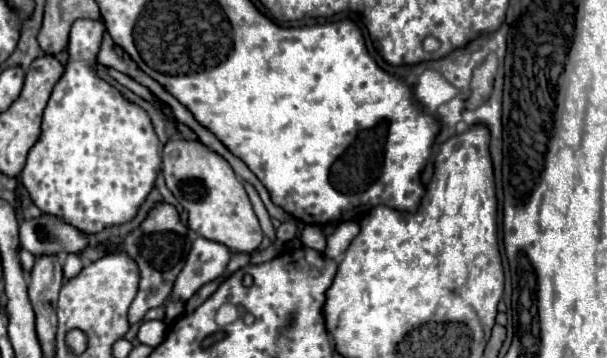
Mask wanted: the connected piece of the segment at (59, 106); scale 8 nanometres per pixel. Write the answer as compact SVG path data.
M99 18L99 20L75 20L75 24L71 26L69 44L67 44L67 54L69 54L69 58L67 58L67 64L65 64L65 72L63 72L61 80L55 84L55 88L53 88L53 94L51 94L51 98L49 98L49 104L47 104L47 108L45 108L45 112L43 112L39 140L33 144L33 148L31 148L29 156L27 156L27 164L25 164L23 172L21 172L21 182L23 182L25 190L29 192L31 202L33 202L41 212L55 214L55 216L63 218L65 222L73 224L75 228L79 228L79 230L85 232L85 234L99 234L99 232L103 232L103 230L109 228L109 226L121 226L121 224L125 224L125 222L131 222L131 220L137 216L139 206L145 202L145 198L147 198L149 192L153 190L155 180L157 180L157 174L161 172L161 154L159 154L161 142L159 142L159 138L157 138L157 134L155 134L155 130L153 130L153 124L151 124L149 114L147 114L141 106L129 102L119 90L115 90L111 84L107 84L105 80L101 80L101 78L97 76L95 66L97 66L97 54L99 54L101 42L103 42L103 34L105 34L105 24L103 24L101 18Z

